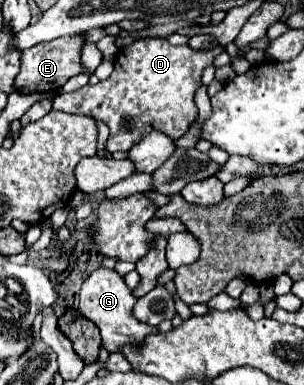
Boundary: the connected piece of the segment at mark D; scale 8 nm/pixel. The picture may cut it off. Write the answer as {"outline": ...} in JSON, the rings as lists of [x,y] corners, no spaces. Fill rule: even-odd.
{"outline":[[[139,39],[117,53],[115,69],[109,79],[97,85],[85,85],[73,93],[59,93],[53,99],[53,109],[83,113],[103,121],[109,127],[109,139],[105,143],[107,153],[129,151],[153,129],[165,131],[171,139],[179,139],[197,119],[193,95],[201,85],[201,71],[213,65],[213,59],[221,51],[223,47],[193,51],[189,45],[173,47],[167,39]]]}

